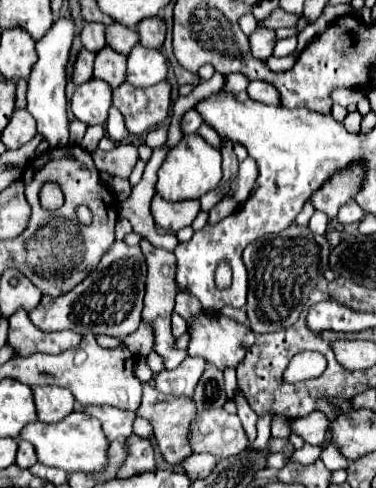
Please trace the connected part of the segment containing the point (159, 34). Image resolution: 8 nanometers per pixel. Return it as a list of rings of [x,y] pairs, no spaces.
[[[149,17],[137,25],[137,31],[141,35],[141,45],[149,49],[161,49],[165,41],[165,21],[161,17]]]

